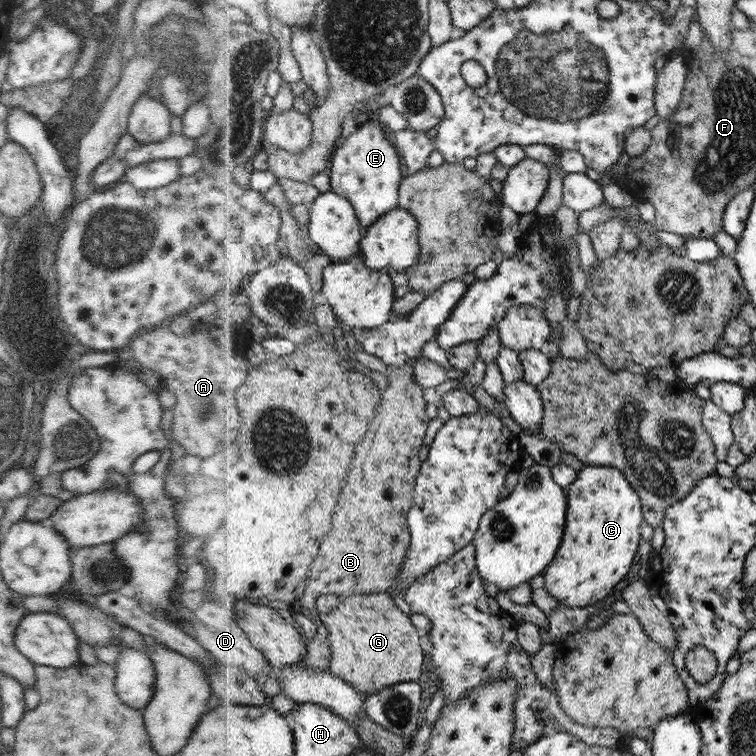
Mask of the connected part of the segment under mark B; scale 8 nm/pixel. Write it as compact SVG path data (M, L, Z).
M408 362L397 368L388 367L388 387L383 393L378 416L374 419L366 439L358 444L353 467L350 468L346 486L340 493L335 514L335 526L324 539L322 548L312 566L310 579L302 595L294 604L315 620L316 600L324 594L337 594L347 597L355 594L378 593L391 590L402 574L402 568L409 558L414 544L414 533L410 528L410 511L417 505L417 482L421 476L423 460L420 456L424 448L424 438L428 434L432 418L428 416L426 390L416 380L415 363Z

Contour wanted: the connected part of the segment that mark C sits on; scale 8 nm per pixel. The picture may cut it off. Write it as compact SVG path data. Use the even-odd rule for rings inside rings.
M584 466L578 470L578 478L568 487L568 516L566 517L564 540L557 550L557 556L544 572L546 590L562 606L584 608L606 599L612 588L632 572L634 554L640 542L640 500L633 485L625 478L623 471L607 466Z

